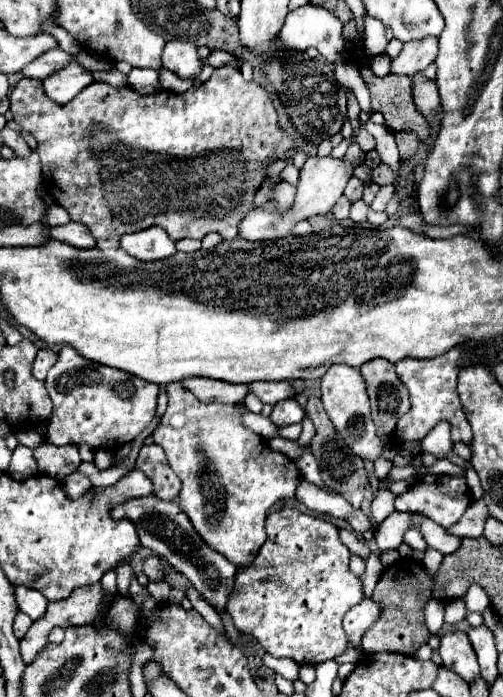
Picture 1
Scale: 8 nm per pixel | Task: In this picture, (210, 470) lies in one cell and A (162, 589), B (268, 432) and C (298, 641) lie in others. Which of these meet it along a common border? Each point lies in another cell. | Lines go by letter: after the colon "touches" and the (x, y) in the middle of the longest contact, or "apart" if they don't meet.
A: apart
B: touches (250, 428)
C: touches (247, 565)

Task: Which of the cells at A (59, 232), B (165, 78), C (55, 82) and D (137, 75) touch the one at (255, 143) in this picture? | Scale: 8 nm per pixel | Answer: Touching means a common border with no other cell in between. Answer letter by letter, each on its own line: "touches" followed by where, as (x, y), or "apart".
A: touches (88, 229)
B: touches (177, 91)
C: touches (67, 101)
D: touches (142, 93)

